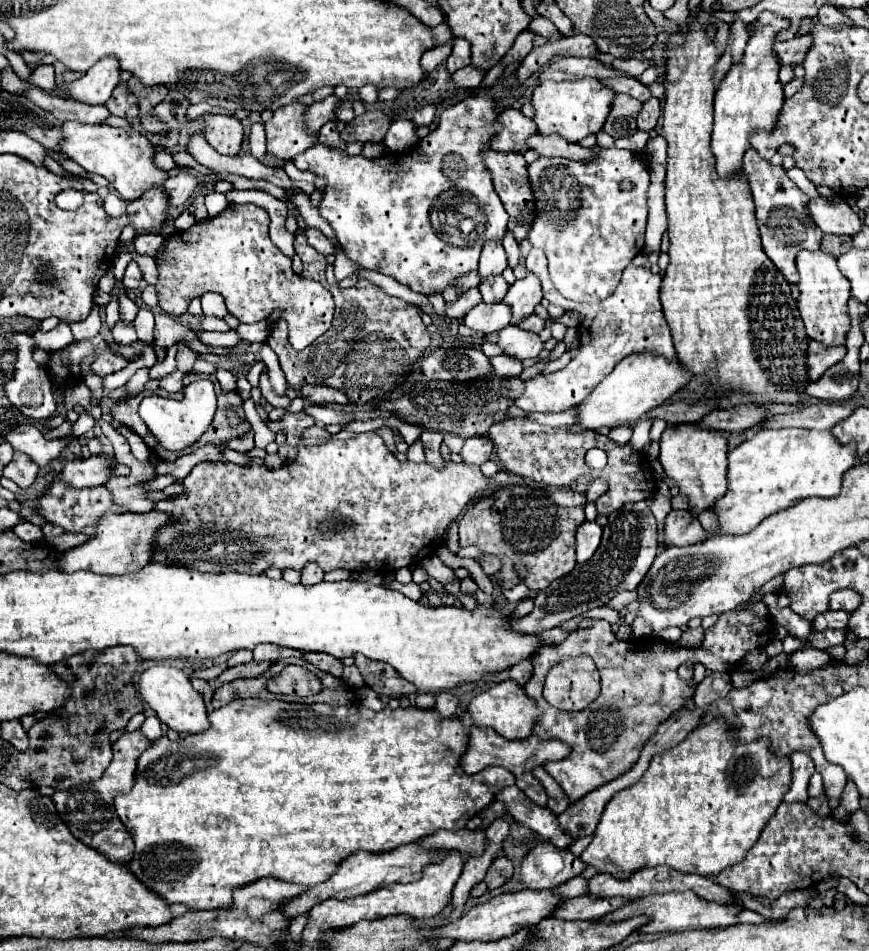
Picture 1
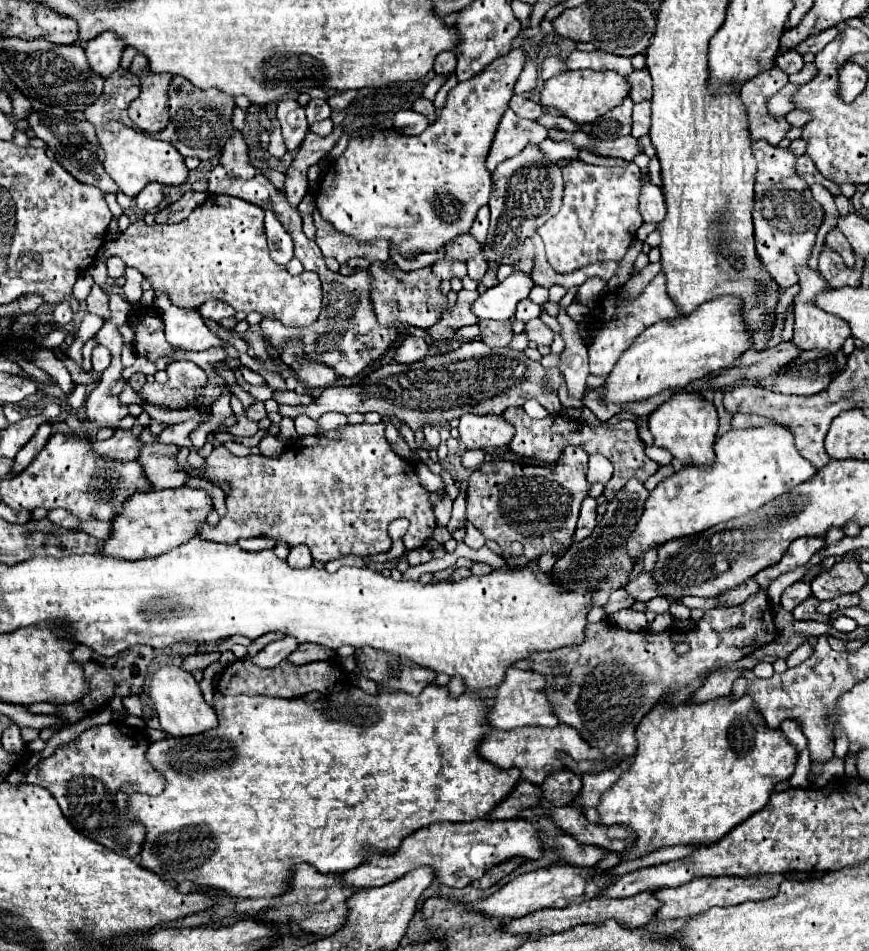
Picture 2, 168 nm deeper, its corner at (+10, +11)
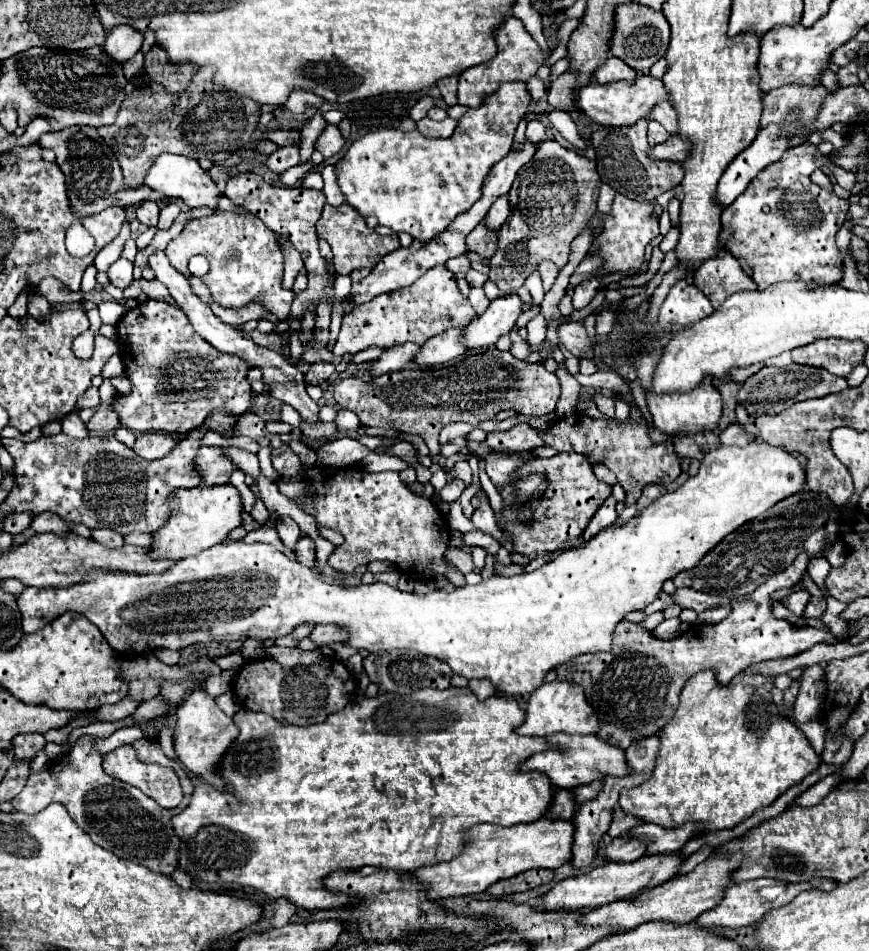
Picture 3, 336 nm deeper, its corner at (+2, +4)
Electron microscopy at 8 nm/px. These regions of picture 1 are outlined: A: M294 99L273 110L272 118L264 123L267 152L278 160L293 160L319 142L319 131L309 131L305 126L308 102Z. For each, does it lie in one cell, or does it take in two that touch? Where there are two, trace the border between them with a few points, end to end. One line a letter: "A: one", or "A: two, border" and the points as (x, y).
A: one

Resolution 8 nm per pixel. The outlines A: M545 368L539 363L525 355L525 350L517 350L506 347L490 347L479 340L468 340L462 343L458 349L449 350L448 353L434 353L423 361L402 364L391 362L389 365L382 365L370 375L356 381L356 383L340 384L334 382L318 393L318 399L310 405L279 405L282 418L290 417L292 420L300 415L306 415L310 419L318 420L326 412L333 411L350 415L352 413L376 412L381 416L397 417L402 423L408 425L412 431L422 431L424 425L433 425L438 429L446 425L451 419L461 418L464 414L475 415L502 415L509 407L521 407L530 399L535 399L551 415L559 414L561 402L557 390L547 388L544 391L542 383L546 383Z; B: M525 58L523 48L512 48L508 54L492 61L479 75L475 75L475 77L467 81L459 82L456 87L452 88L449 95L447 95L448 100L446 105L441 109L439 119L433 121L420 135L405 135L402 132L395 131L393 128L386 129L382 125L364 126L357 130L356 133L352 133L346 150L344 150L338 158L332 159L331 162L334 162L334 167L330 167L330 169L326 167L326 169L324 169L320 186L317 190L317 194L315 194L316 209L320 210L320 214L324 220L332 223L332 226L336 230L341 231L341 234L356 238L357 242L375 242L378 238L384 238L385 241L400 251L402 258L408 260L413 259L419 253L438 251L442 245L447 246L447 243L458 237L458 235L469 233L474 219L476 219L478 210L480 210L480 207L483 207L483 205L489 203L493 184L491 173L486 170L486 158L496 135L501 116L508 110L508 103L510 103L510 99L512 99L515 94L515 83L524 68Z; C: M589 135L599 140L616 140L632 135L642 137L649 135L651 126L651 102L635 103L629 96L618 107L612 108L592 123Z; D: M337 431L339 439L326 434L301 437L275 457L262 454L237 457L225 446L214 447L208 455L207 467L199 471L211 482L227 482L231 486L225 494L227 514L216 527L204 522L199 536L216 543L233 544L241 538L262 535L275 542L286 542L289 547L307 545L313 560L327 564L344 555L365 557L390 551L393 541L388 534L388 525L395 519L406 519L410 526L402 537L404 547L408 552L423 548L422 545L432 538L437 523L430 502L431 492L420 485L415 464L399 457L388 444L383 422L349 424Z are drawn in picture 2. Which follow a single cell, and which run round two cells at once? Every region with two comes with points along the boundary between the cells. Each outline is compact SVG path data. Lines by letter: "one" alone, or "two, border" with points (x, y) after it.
A: one
B: one
C: two, border (635, 104), (631, 112), (631, 133)
D: one

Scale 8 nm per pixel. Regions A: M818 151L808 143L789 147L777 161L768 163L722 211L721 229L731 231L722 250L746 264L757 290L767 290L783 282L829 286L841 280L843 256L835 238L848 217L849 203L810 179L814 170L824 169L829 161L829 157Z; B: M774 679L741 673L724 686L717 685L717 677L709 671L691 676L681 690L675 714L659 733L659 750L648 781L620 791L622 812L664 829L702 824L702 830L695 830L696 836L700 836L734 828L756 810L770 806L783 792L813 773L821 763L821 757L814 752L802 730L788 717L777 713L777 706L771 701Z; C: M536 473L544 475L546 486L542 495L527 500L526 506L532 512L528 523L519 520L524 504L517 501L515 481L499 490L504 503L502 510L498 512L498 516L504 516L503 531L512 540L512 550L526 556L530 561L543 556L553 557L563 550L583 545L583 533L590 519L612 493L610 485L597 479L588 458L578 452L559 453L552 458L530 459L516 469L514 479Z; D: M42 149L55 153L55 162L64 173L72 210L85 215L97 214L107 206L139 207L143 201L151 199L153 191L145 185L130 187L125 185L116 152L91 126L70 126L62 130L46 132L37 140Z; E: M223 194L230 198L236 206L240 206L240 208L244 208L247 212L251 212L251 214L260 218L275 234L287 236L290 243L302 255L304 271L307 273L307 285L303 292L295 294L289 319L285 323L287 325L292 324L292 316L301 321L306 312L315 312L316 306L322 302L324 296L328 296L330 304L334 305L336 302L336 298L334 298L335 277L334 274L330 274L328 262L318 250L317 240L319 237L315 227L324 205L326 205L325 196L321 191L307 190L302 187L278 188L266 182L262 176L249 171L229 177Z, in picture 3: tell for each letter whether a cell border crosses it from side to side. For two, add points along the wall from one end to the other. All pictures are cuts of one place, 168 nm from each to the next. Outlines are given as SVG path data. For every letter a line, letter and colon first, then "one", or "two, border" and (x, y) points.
A: one
B: one
C: one
D: one
E: one

